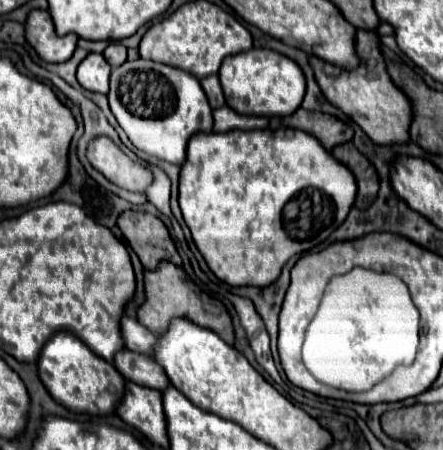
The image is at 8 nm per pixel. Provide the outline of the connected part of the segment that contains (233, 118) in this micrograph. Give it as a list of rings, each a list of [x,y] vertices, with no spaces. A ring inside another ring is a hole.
[[[216,108],[214,110],[214,132],[228,132],[228,130],[254,130],[254,128],[266,128],[268,118],[256,118],[256,116],[244,116],[234,112],[232,108]]]

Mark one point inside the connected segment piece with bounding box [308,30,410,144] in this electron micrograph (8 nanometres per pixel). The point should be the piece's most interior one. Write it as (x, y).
(366, 94)

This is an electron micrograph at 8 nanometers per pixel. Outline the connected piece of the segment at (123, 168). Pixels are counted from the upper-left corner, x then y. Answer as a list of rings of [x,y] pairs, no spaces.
[[[108,136],[90,140],[86,158],[98,172],[126,190],[144,192],[144,188],[152,182],[152,172],[132,162]]]

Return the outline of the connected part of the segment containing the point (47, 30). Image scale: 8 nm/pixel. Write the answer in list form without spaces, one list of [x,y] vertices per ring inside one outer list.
[[[32,10],[26,18],[26,40],[46,62],[66,62],[76,50],[78,36],[58,36],[48,10]]]

